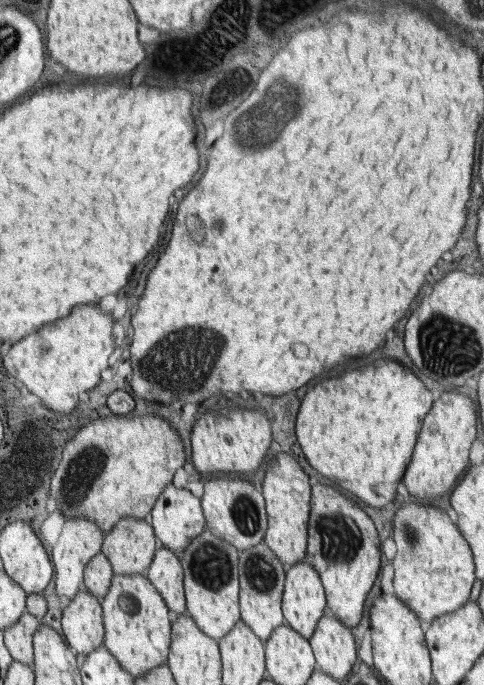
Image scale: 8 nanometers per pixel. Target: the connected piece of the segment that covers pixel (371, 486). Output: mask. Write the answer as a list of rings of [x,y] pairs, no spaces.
[[[380,358],[368,368],[346,370],[334,378],[318,382],[312,390],[308,390],[298,410],[296,434],[308,462],[322,476],[350,490],[370,506],[386,506],[394,500],[396,486],[408,468],[424,417],[432,408],[430,390],[410,368],[398,364],[396,360]]]

